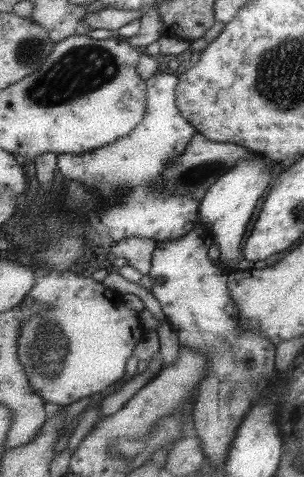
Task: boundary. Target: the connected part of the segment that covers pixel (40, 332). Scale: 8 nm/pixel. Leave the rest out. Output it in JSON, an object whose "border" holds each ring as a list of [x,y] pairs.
{"border":[[[50,268],[36,269],[35,272],[37,284],[22,305],[38,306],[39,311],[24,327],[24,337],[20,337],[20,355],[28,375],[32,377],[32,387],[40,397],[58,406],[70,406],[79,399],[106,391],[116,381],[120,381],[120,377],[131,374],[132,371],[128,371],[128,365],[124,363],[128,357],[132,357],[132,353],[136,353],[136,343],[144,341],[146,331],[140,325],[136,309],[132,309],[132,305],[124,305],[121,295],[90,277],[78,277],[78,274],[68,270],[56,271]]]}

